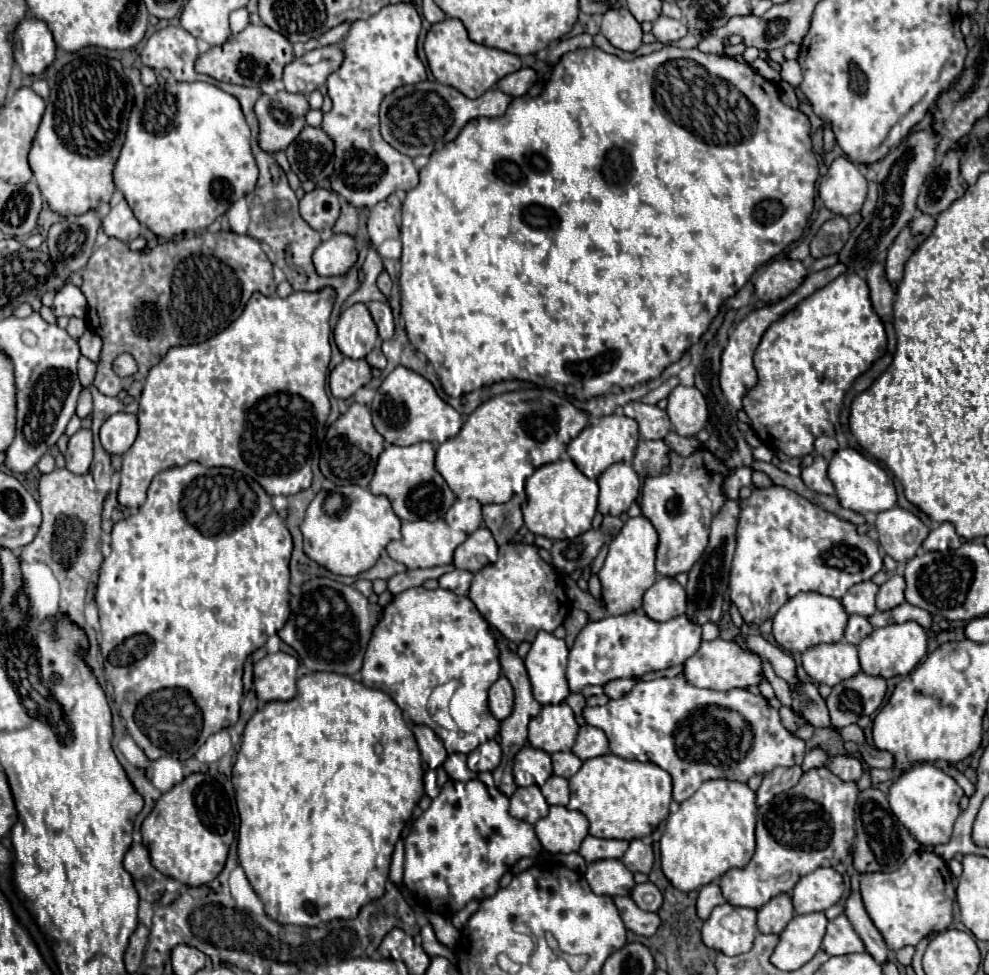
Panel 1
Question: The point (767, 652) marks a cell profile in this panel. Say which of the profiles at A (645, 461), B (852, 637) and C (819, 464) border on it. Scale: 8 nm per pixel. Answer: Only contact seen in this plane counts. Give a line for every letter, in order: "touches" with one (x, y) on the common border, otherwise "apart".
A: apart
B: apart
C: apart

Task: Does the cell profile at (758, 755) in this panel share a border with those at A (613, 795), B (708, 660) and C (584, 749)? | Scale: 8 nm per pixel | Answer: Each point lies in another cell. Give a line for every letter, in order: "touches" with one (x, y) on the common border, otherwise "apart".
A: touches (652, 763)
B: touches (710, 688)
C: touches (603, 732)

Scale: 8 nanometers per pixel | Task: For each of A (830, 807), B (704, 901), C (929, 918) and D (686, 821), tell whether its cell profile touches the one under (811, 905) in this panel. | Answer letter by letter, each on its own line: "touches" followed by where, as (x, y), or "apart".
A: touches (811, 872)
B: apart
C: apart
D: apart

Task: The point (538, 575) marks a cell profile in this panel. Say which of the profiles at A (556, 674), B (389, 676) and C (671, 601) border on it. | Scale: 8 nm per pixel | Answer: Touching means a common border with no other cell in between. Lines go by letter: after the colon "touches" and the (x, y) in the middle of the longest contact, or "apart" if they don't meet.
A: touches (538, 632)
B: touches (479, 612)
C: apart

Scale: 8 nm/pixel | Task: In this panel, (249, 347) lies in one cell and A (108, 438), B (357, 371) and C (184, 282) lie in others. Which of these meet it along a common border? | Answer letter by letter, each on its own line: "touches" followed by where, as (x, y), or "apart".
A: touches (135, 437)
B: touches (327, 386)
C: touches (212, 336)

